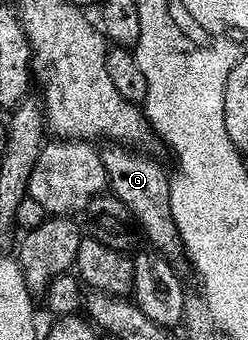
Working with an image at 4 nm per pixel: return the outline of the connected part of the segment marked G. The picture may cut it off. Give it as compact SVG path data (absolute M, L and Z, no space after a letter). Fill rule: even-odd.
M114 142L108 143L102 149L103 165L107 171L107 183L109 185L110 195L121 198L121 202L125 202L125 206L129 206L131 211L132 221L147 235L147 240L152 249L157 252L162 252L164 256L174 257L174 252L178 253L181 248L181 237L177 226L173 222L173 214L169 206L169 186L171 185L171 177L168 169L163 169L157 161L151 156L146 156L146 151L140 150L135 146L126 144L117 144Z

